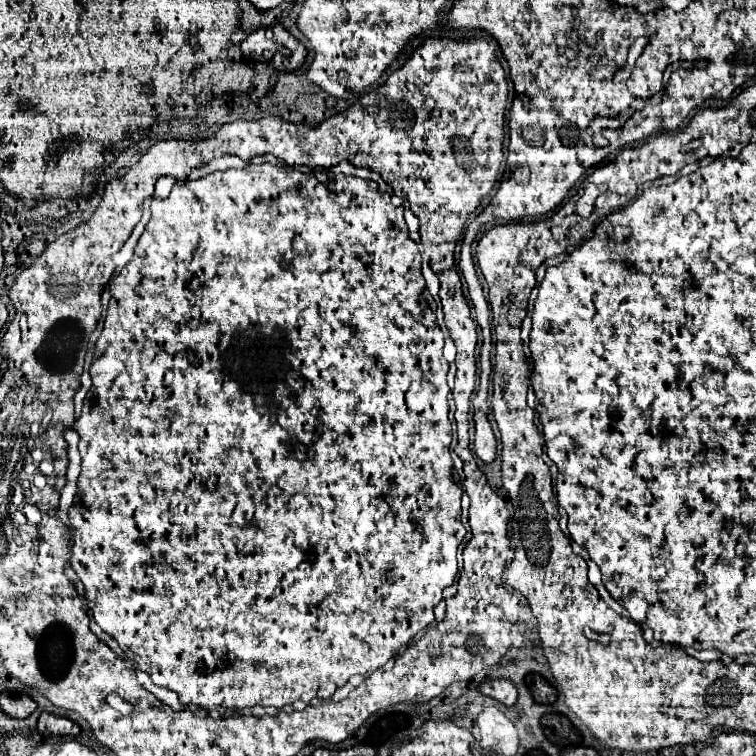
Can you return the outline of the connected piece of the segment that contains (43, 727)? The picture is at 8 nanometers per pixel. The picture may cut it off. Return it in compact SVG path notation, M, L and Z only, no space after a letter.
M41 713L39 723L37 723L39 733L49 733L49 735L79 735L79 725L75 725L73 721L69 721L67 717L55 717L49 713Z

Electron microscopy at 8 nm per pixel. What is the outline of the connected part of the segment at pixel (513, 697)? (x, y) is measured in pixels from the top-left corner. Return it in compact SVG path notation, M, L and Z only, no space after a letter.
M493 679L493 681L485 681L479 685L479 691L487 697L493 697L497 701L501 701L503 705L511 707L517 701L517 689L509 679Z

